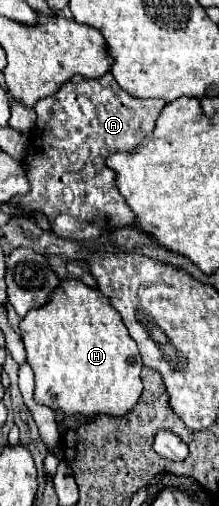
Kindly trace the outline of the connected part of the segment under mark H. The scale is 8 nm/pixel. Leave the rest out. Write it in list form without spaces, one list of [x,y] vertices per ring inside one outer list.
[[[76,279],[62,281],[60,291],[56,291],[56,295],[52,295],[44,307],[30,311],[20,321],[20,335],[26,347],[26,361],[36,375],[34,399],[38,403],[64,415],[104,413],[112,417],[126,415],[138,403],[138,397],[142,393],[142,363],[136,341],[130,339],[120,313],[98,289],[92,289]]]

